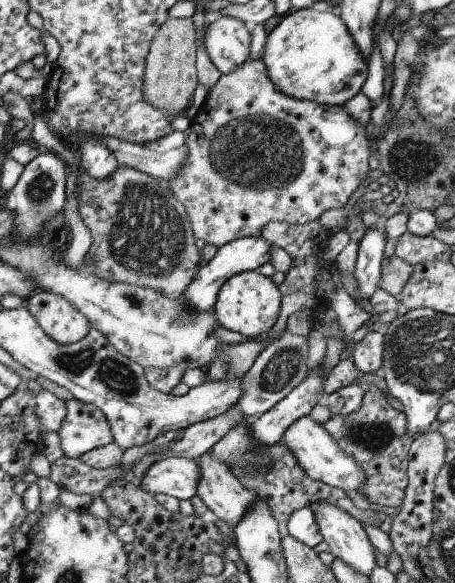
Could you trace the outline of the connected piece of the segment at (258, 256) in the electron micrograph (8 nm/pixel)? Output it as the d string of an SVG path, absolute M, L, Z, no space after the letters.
M242 237L226 243L218 248L216 254L210 261L203 262L200 269L194 277L194 281L190 283L190 287L186 287L184 291L184 301L198 313L204 311L213 311L216 304L218 291L221 286L226 283L230 277L238 275L246 271L258 270L258 268L266 263L270 263L270 249L272 245L265 241L262 237Z

